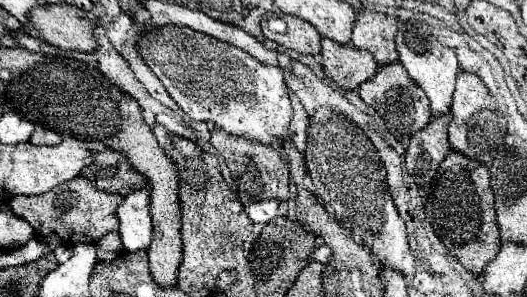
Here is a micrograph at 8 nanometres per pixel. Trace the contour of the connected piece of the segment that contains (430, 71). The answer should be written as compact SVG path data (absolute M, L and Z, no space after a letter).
M408 20L408 22L400 22L398 26L398 34L396 34L396 46L398 46L398 54L400 54L400 62L404 64L404 68L408 70L410 78L416 80L416 84L426 92L426 96L430 98L432 104L432 116L440 116L444 112L450 110L452 104L452 94L454 94L454 82L456 82L456 74L460 72L458 68L458 60L452 48L440 44L432 32L430 26L418 20Z

